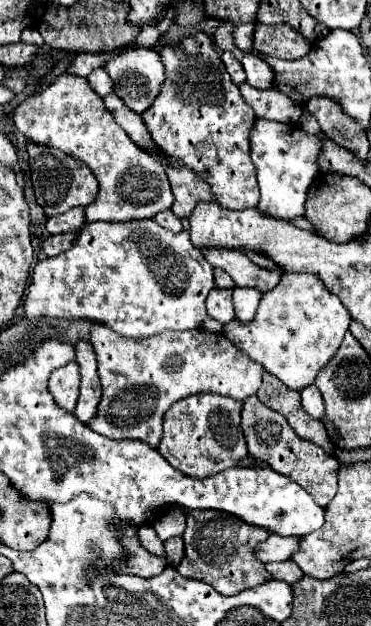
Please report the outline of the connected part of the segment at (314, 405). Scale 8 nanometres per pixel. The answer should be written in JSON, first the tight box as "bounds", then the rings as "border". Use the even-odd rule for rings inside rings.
{"bounds":[301,385,323,419],"border":[[[309,385],[301,391],[301,397],[305,413],[309,413],[313,419],[323,419],[323,399],[319,395],[319,389],[315,385]]]}

